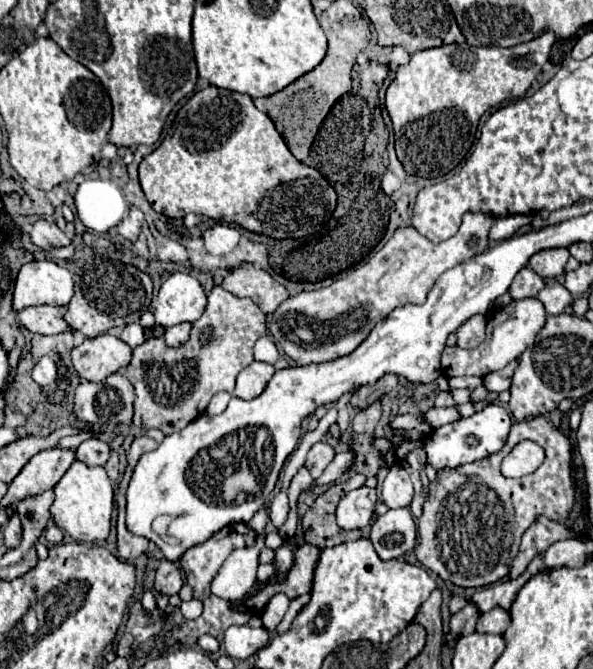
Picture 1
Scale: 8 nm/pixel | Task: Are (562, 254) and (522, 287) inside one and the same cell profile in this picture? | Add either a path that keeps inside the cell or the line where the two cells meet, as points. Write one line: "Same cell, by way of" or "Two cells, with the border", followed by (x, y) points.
Two cells, with the border (527, 266), (531, 267), (532, 271), (535, 271), (540, 277), (542, 277), (542, 279), (545, 280)

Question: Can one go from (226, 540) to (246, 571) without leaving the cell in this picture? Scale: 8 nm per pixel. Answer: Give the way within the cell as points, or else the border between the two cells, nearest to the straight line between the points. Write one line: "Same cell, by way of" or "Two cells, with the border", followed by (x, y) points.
Two cells, with the border (211, 594), (212, 579), (214, 579), (220, 567), (222, 567), (224, 561), (232, 554), (232, 551), (252, 546), (256, 542), (257, 534)

